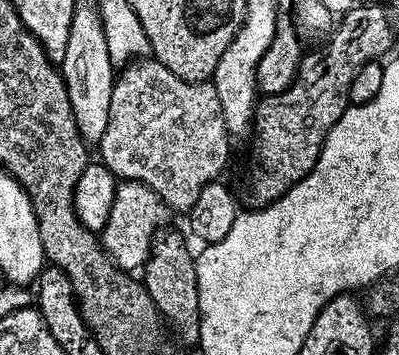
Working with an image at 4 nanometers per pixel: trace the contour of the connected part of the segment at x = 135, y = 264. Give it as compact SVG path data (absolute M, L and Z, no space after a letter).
M133 179L117 182L113 207L100 232L101 246L114 261L114 265L129 273L139 272L143 268L152 253L152 237L161 226L160 211L162 212L162 204L159 197L146 185Z

